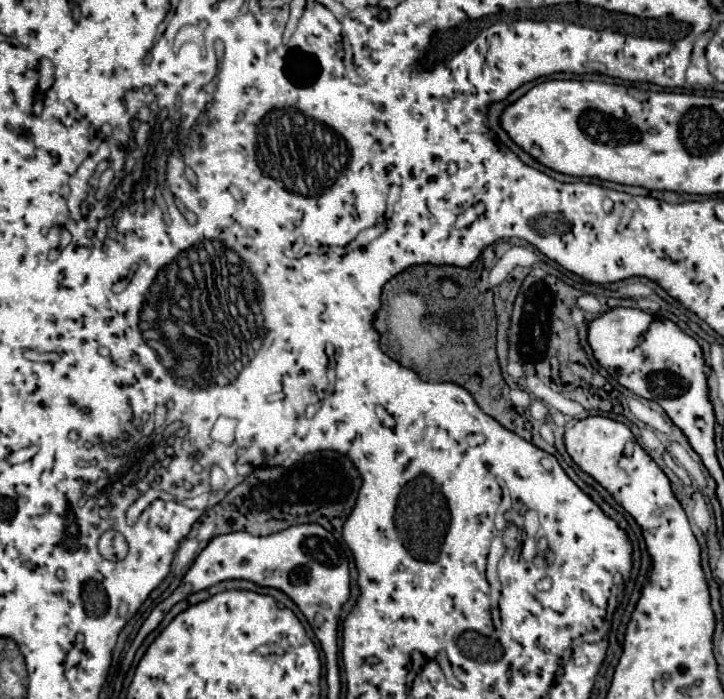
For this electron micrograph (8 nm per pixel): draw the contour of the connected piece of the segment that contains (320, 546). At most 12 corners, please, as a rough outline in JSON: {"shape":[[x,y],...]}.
{"shape":[[319,524],[213,538],[123,655],[179,600],[223,580],[277,588],[339,670],[349,562]]}

